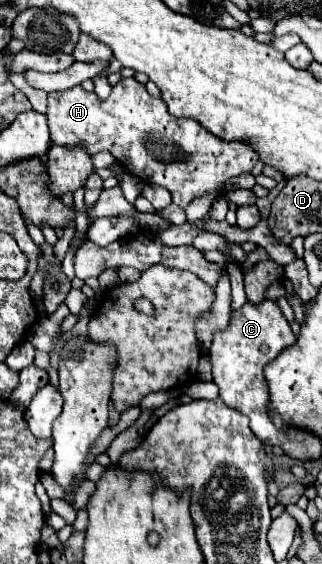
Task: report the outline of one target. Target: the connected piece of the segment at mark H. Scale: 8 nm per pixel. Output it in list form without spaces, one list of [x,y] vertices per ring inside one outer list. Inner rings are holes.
[[[121,78],[121,80],[113,86],[113,90],[111,90],[111,94],[109,94],[107,100],[99,100],[95,92],[87,92],[87,90],[83,90],[81,86],[75,86],[75,88],[67,90],[67,92],[51,92],[49,98],[47,98],[47,120],[49,120],[51,140],[53,140],[55,144],[65,146],[65,148],[83,146],[91,156],[97,154],[97,152],[101,152],[101,150],[109,150],[109,152],[115,156],[115,160],[123,166],[125,172],[131,172],[133,176],[139,176],[143,182],[159,184],[159,186],[167,188],[167,190],[171,192],[171,196],[173,196],[173,204],[177,204],[177,206],[181,206],[181,208],[187,208],[191,200],[195,200],[195,198],[199,198],[199,196],[203,196],[203,194],[207,194],[207,192],[217,192],[217,190],[223,186],[225,180],[229,180],[229,178],[233,178],[233,176],[239,176],[239,174],[243,174],[243,172],[251,172],[253,166],[259,162],[259,158],[257,158],[257,154],[255,154],[255,150],[253,150],[251,146],[247,146],[247,144],[243,144],[243,142],[225,142],[225,140],[219,140],[219,138],[213,136],[209,130],[205,130],[203,126],[199,126],[199,122],[193,122],[193,120],[189,120],[189,118],[175,118],[175,116],[171,116],[171,114],[167,112],[167,104],[165,104],[161,98],[151,98],[151,96],[147,94],[147,90],[145,90],[145,84],[139,84],[135,78]]]

